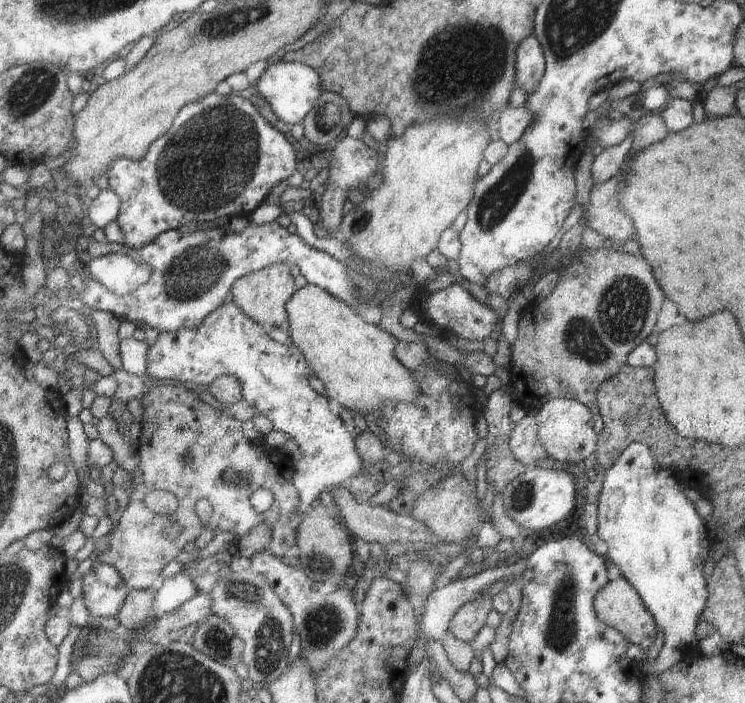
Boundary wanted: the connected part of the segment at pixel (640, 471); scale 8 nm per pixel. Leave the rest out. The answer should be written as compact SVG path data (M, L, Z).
M641 442L630 443L616 460L616 464L606 470L599 496L597 534L608 545L607 556L638 592L656 621L658 631L664 633L665 642L659 656L655 662L646 661L640 669L646 679L670 670L682 660L686 650L694 649L694 645L700 644L696 629L699 619L703 619L702 612L708 602L706 577L702 574L710 551L708 524L698 515L694 503L686 498L682 484L672 476L671 470L658 468L649 446Z

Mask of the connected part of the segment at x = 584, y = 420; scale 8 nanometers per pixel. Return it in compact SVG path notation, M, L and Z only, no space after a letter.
M549 399L536 409L536 420L540 424L537 428L539 441L552 460L564 462L582 462L597 449L597 434L592 428L592 416L589 408L576 399Z

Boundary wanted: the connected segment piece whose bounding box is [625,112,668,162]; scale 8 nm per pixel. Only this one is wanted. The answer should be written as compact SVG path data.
M648 113L646 116L641 116L633 122L633 142L631 150L625 160L630 162L630 156L636 154L638 150L646 150L646 146L652 146L654 142L664 140L664 136L668 134L668 127L660 113Z

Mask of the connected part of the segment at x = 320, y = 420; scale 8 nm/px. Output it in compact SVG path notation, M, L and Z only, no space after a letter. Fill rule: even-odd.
M227 302L216 312L213 312L202 326L196 329L180 330L180 332L161 333L156 344L151 348L149 379L178 380L178 382L194 382L198 386L211 386L220 377L238 376L244 386L245 399L268 419L273 422L275 430L285 432L293 437L303 451L303 457L294 464L295 484L301 494L301 505L294 518L302 518L318 495L332 488L349 485L350 481L365 474L365 458L358 450L356 432L350 432L344 420L330 408L330 400L322 396L310 386L310 378L316 376L309 359L296 345L286 345L277 341L270 333L270 329L256 322L236 302Z

